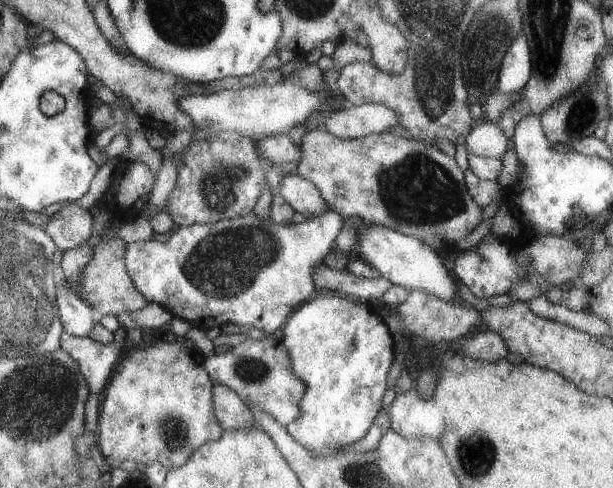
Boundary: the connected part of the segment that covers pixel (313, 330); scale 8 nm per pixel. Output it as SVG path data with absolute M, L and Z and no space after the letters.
M317 296L313 300L306 300L305 304L301 304L295 309L288 319L281 326L280 336L284 347L287 349L289 359L289 370L292 375L297 376L304 382L306 391L303 393L302 399L299 401L299 416L286 426L288 433L296 440L297 443L302 444L305 448L311 451L314 457L324 457L335 455L339 451L343 451L351 443L361 440L375 420L375 417L380 413L381 401L385 391L387 390L387 373L391 370L394 357L394 342L391 337L391 332L385 323L384 318L379 313L371 310L371 306L366 306L366 302L354 302L343 296Z

